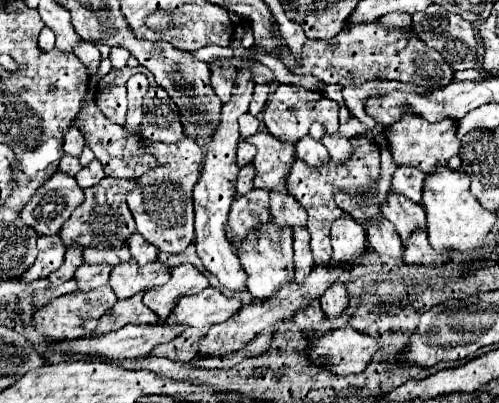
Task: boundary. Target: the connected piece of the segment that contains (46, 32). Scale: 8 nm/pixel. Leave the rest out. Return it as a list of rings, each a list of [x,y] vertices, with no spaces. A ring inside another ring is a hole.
[[[44,27],[42,33],[40,33],[40,37],[38,37],[38,49],[46,53],[46,51],[52,51],[54,47],[56,47],[56,37],[54,37],[52,29]]]

